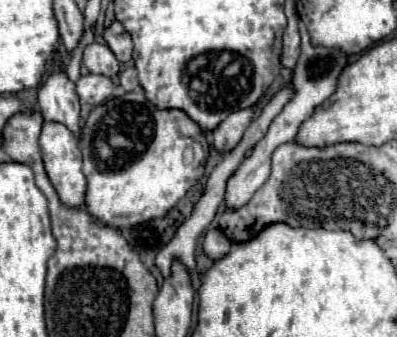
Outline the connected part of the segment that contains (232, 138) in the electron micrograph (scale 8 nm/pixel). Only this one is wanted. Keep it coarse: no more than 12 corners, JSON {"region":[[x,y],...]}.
{"region":[[256,106],[228,114],[212,132],[220,152],[232,150],[250,126]]}

